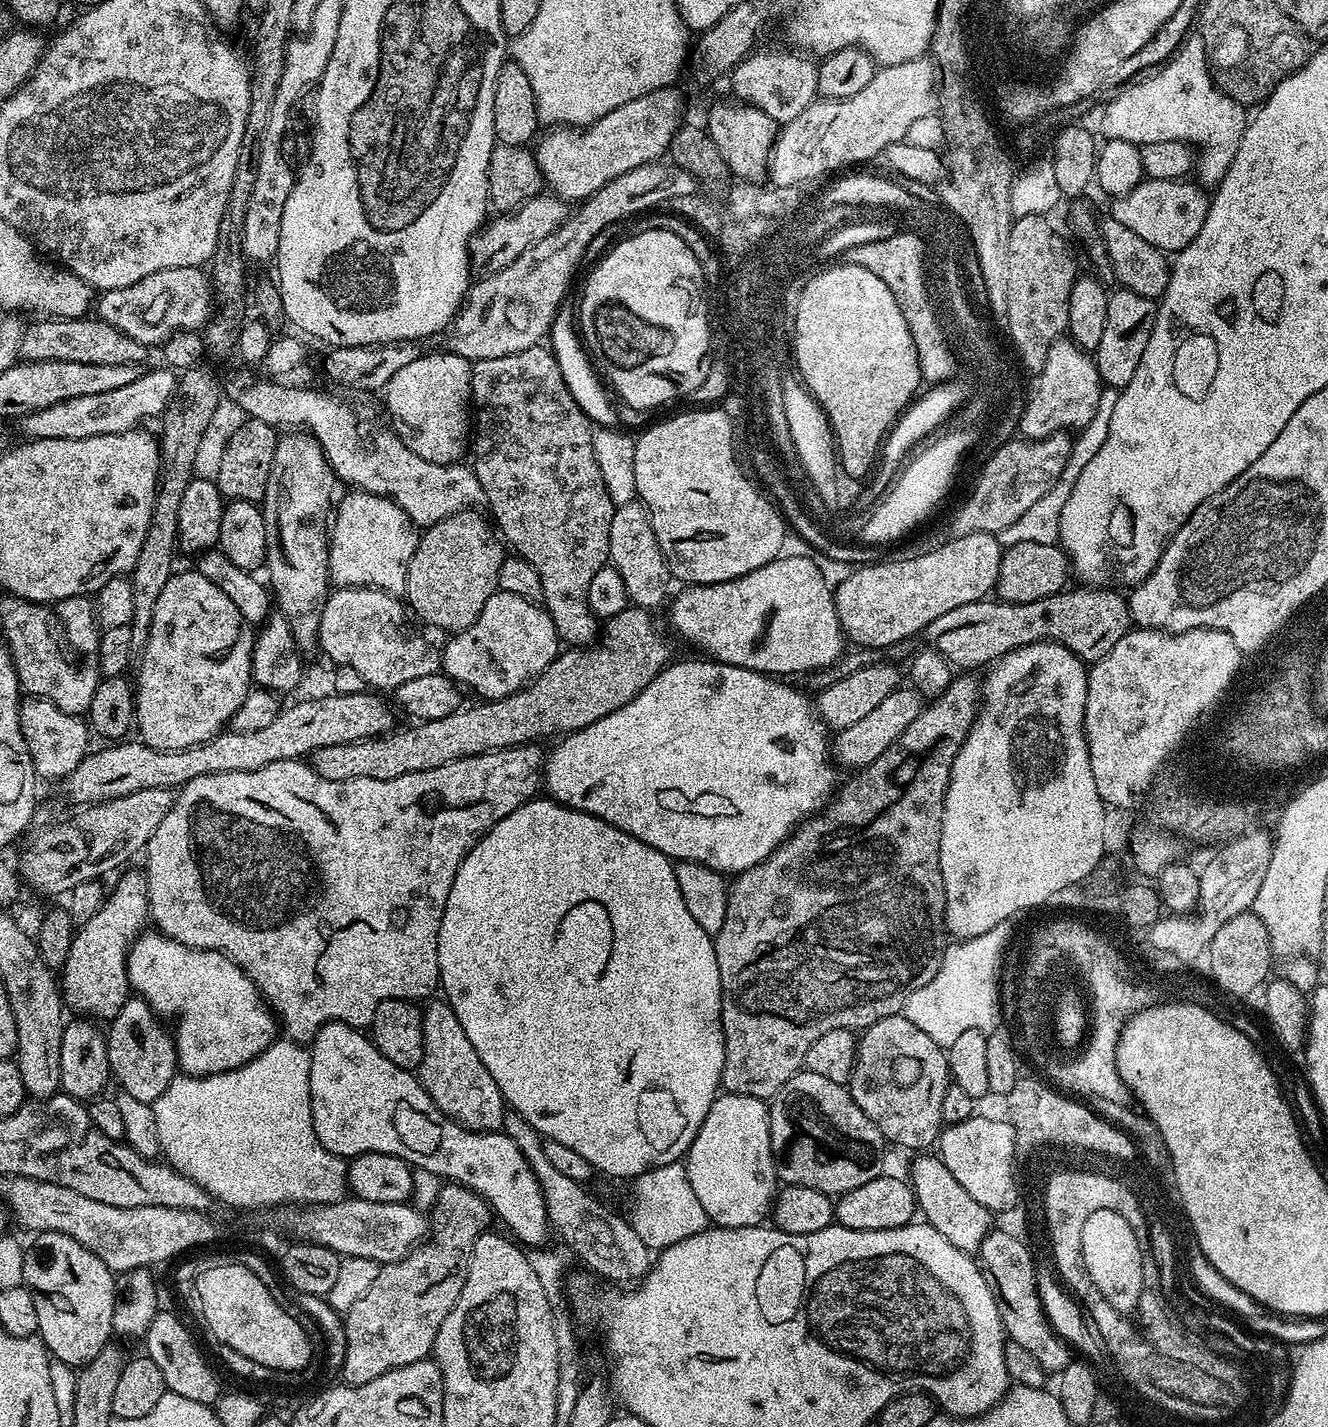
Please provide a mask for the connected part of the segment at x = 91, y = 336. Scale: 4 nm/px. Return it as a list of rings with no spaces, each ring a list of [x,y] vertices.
[[[40,318],[37,324],[29,323],[22,334],[21,357],[34,362],[90,362],[94,366],[143,365],[149,349],[142,342],[134,342],[114,326],[99,318],[62,320]]]

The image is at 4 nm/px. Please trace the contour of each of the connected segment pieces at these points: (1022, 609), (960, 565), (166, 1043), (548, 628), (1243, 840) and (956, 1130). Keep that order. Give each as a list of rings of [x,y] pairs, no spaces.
[[[1076,586],[1076,589],[1065,590],[1054,594],[1050,598],[1042,598],[1038,602],[1022,602],[1011,604],[1005,600],[994,598],[994,606],[982,606],[980,612],[990,612],[990,620],[984,624],[976,624],[966,628],[966,638],[974,638],[976,642],[976,660],[986,658],[986,666],[997,660],[1001,660],[1006,654],[1018,650],[1027,644],[1033,644],[1039,640],[1050,640],[1054,644],[1066,646],[1078,659],[1085,662],[1101,660],[1118,643],[1118,638],[1125,636],[1133,627],[1132,615],[1128,609],[1127,599],[1119,596],[1117,589],[1112,586]]]
[[[971,532],[970,534],[962,534],[961,536],[953,535],[952,540],[948,540],[945,544],[940,544],[937,548],[932,548],[929,552],[924,552],[921,556],[908,556],[905,560],[892,560],[893,558],[885,559],[883,562],[875,564],[865,564],[857,567],[857,572],[852,572],[839,585],[834,588],[834,595],[836,597],[836,609],[838,610],[838,618],[840,625],[844,631],[845,637],[849,641],[852,640],[853,645],[860,648],[870,648],[873,650],[881,650],[880,648],[888,648],[891,644],[900,644],[903,640],[908,640],[911,636],[916,636],[923,633],[930,626],[930,622],[934,622],[934,618],[942,618],[942,614],[946,614],[949,610],[954,610],[958,606],[966,606],[966,602],[978,602],[985,599],[995,589],[996,579],[998,578],[998,570],[1000,563],[1004,557],[1004,549],[1000,547],[1000,537],[994,532]]]
[[[129,998],[106,1028],[111,1079],[120,1083],[119,1091],[147,1104],[153,1104],[162,1098],[162,1090],[166,1090],[166,1086],[170,1086],[172,1079],[178,1075],[173,1037],[166,1028],[164,1033],[164,1028],[159,1023],[163,1024],[146,1001]]]
[[[496,591],[482,606],[482,614],[466,630],[455,633],[452,640],[442,648],[442,672],[456,681],[461,689],[470,691],[481,701],[501,700],[510,694],[519,692],[540,676],[554,662],[554,658],[561,651],[562,641],[556,632],[554,622],[548,611],[537,601],[527,600],[513,592]]]
[[[1259,828],[1251,829],[1230,843],[1221,845],[1219,850],[1203,867],[1199,880],[1199,902],[1195,912],[1187,914],[1168,914],[1153,924],[1149,931],[1154,934],[1154,942],[1160,948],[1176,950],[1184,958],[1194,958],[1208,938],[1214,938],[1218,930],[1231,918],[1251,911],[1257,900],[1259,887],[1266,878],[1266,870],[1273,856],[1273,837],[1271,833]]]
[[[974,1114],[966,1122],[947,1125],[940,1134],[938,1155],[970,1198],[982,1202],[989,1212],[999,1214],[1018,1204],[1015,1132],[1007,1119],[995,1120],[992,1116],[980,1115]]]

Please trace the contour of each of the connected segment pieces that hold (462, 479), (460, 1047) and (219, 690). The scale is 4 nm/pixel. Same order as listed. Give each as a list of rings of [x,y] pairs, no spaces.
[[[232,372],[222,380],[222,392],[251,419],[261,420],[271,428],[303,430],[314,437],[326,454],[337,481],[344,480],[353,489],[385,496],[393,500],[417,529],[429,528],[459,512],[467,512],[484,500],[484,491],[476,473],[463,463],[439,465],[426,462],[401,442],[391,427],[379,428],[360,416],[344,400],[315,392],[312,388],[283,388],[283,383],[260,378],[257,384],[244,372]]]
[[[432,998],[423,1005],[422,1034],[424,1053],[418,1079],[438,1110],[471,1132],[501,1131],[506,1115],[504,1095],[498,1090],[498,1082],[490,1078],[490,1070],[482,1066],[478,1050],[470,1046],[470,1038],[466,1038],[466,1030],[462,1030],[462,1022],[458,1022],[458,1014],[454,1014],[447,1000]]]
[[[195,570],[177,571],[170,578],[170,582],[166,582],[162,594],[158,594],[158,602],[154,606],[154,618],[150,622],[150,638],[146,642],[144,652],[138,657],[140,669],[137,670],[136,676],[134,675],[134,691],[136,693],[134,728],[137,733],[140,731],[139,739],[160,752],[169,752],[170,750],[192,748],[196,744],[204,744],[207,740],[225,731],[232,715],[238,710],[238,706],[242,706],[242,702],[248,697],[254,684],[252,678],[253,643],[253,633],[250,631],[249,625],[245,624],[243,618],[238,614],[238,606],[234,606],[234,602],[230,602],[230,598],[226,598],[226,594],[222,594],[222,590],[218,590],[218,586],[214,586],[214,582],[210,582],[210,578],[206,578]]]

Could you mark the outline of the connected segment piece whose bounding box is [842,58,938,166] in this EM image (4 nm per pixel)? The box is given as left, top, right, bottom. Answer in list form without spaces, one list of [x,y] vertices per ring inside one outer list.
[[[921,58],[919,60],[907,60],[901,64],[889,64],[881,67],[870,78],[868,85],[863,90],[858,90],[850,98],[844,100],[844,112],[850,110],[850,118],[856,116],[856,120],[846,128],[846,132],[858,132],[858,166],[864,166],[884,153],[891,144],[897,144],[899,140],[905,139],[908,128],[914,126],[914,122],[929,119],[934,112],[934,101],[938,96],[938,68],[931,59]]]

